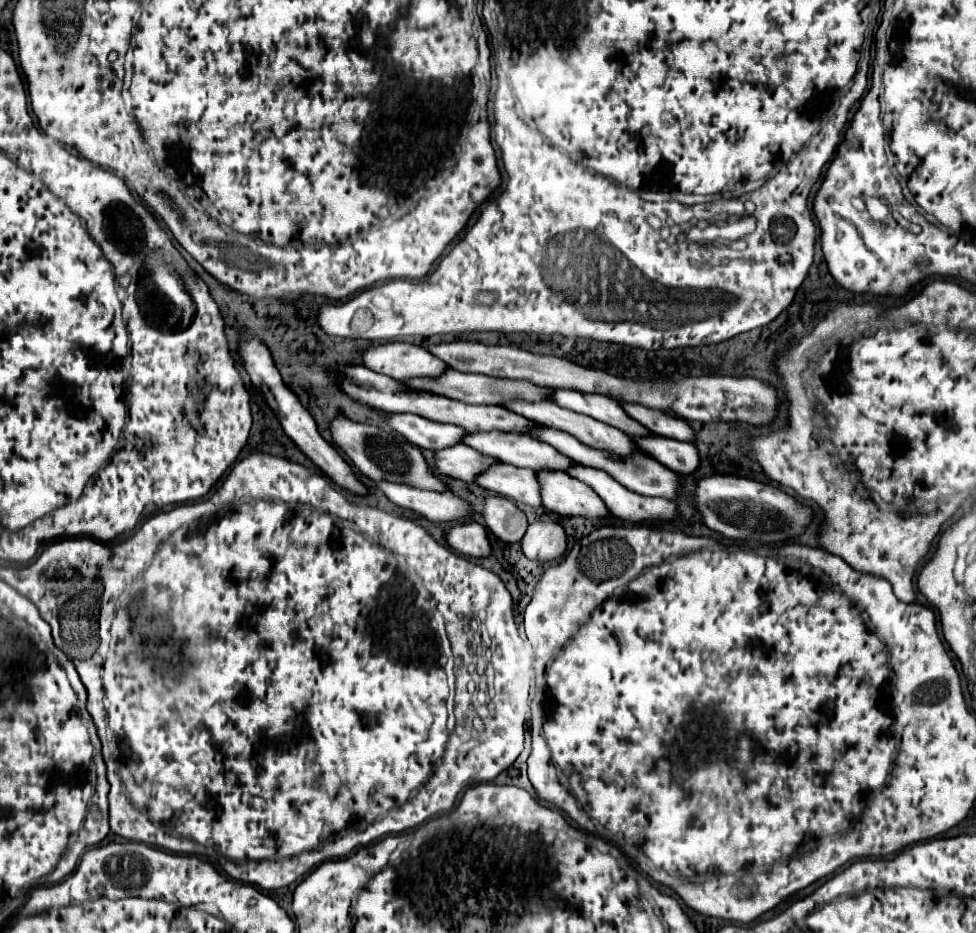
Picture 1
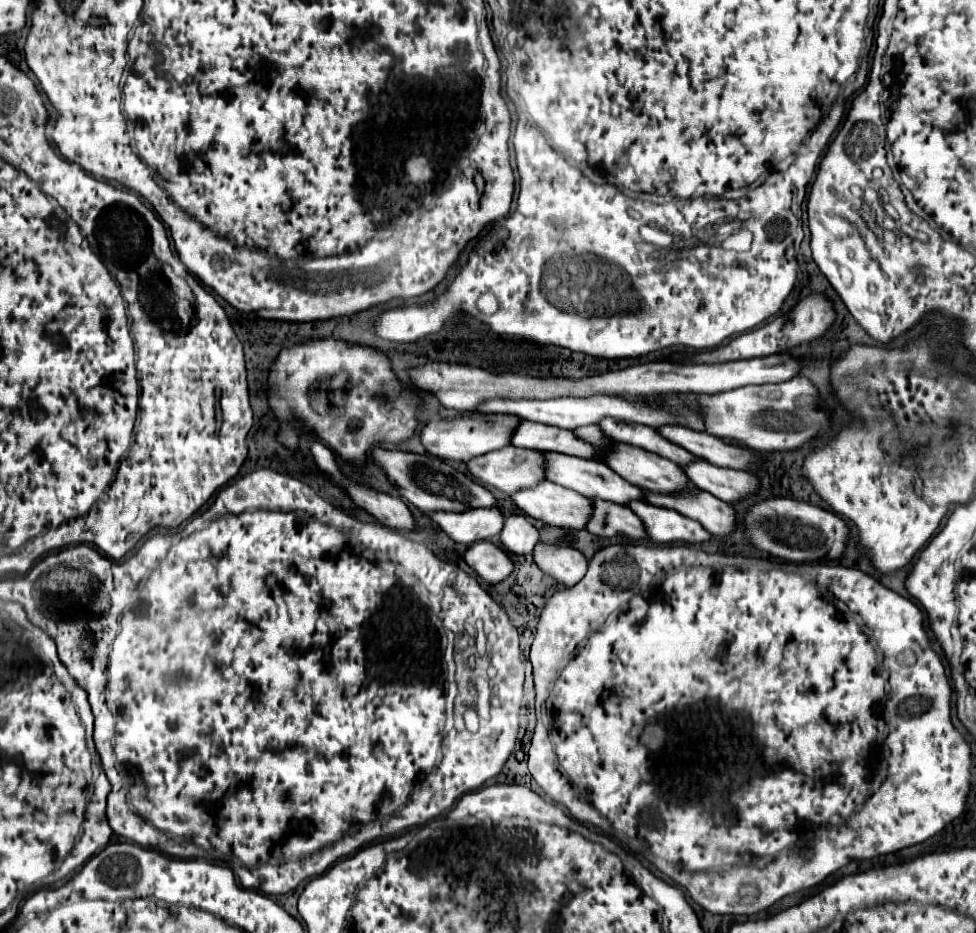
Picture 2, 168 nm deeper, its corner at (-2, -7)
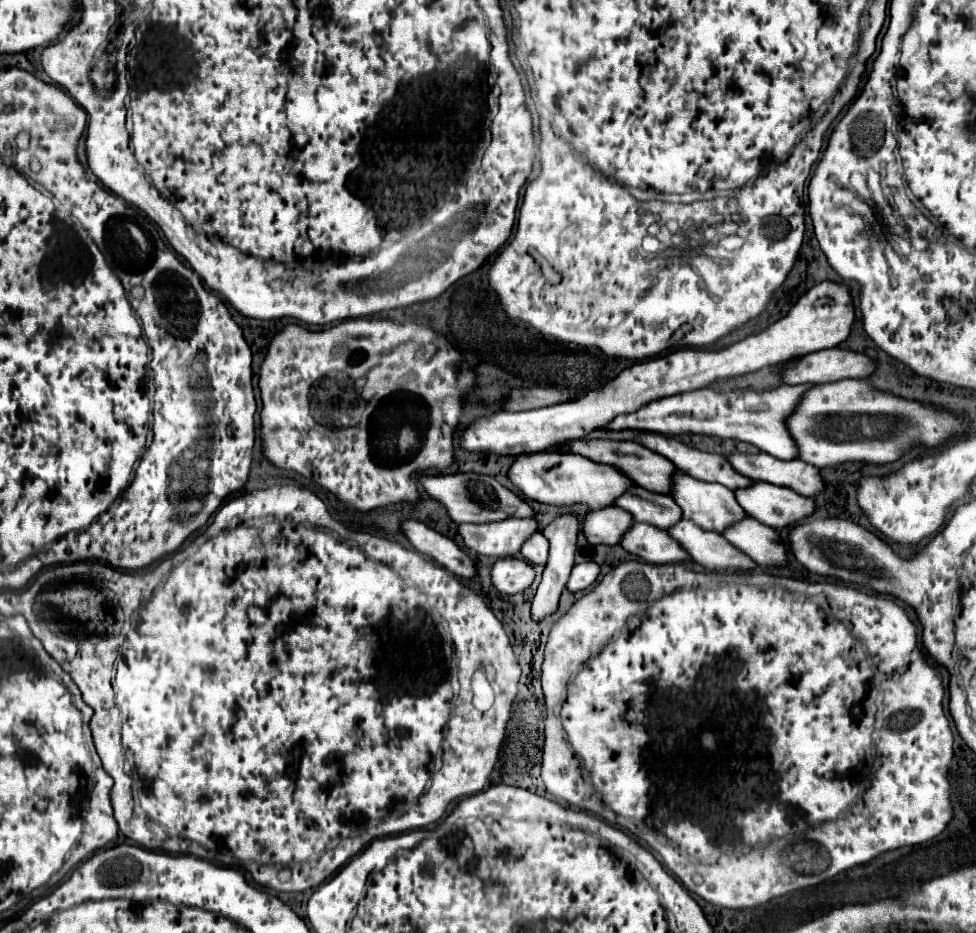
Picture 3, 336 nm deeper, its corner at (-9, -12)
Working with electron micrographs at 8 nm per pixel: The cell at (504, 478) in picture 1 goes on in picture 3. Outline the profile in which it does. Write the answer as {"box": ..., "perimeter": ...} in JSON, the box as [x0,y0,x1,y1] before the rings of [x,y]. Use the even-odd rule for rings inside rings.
{"box":[584,508,634,546],"perimeter":[[[604,508],[604,510],[592,510],[586,516],[584,522],[584,534],[590,544],[608,544],[616,546],[626,530],[632,526],[634,518],[628,516],[626,510],[622,508]]]}

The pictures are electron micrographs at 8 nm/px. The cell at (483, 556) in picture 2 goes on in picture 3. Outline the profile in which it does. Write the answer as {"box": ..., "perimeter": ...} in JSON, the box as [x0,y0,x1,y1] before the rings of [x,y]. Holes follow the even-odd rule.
{"box":[492,558,534,594],"perimeter":[[[500,558],[492,566],[492,584],[502,594],[518,594],[534,582],[534,568],[520,558]]]}

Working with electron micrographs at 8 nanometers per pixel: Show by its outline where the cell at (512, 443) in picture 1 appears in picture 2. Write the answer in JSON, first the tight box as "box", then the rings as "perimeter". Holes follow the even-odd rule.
{"box":[543,451,641,505],"perimeter":[[[543,451],[543,471],[545,471],[545,479],[563,485],[567,489],[573,489],[585,497],[599,497],[605,501],[613,501],[619,505],[627,505],[633,499],[641,499],[641,491],[631,485],[629,481],[625,481],[623,477],[619,477],[613,469],[609,469],[605,463],[595,461],[595,459],[579,459],[579,457],[571,457],[571,455],[563,455],[563,453],[555,453],[555,451]]]}

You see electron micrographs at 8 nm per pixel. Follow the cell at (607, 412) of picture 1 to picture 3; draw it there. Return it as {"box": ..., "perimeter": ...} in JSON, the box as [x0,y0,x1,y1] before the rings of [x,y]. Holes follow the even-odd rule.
{"box":[638,434,754,490],"perimeter":[[[642,434],[638,436],[638,442],[646,448],[652,448],[654,452],[660,452],[668,460],[676,464],[676,468],[696,480],[702,482],[718,482],[730,490],[738,488],[750,488],[754,482],[742,474],[738,474],[732,464],[720,456],[710,452],[700,452],[694,448],[688,448],[672,438],[664,438],[658,434]]]}

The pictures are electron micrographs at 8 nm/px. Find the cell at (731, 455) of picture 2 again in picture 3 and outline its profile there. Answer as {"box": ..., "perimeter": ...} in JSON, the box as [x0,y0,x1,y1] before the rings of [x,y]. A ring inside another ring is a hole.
{"box":[730,452,824,496],"perimeter":[[[766,452],[730,454],[730,464],[744,476],[776,486],[790,488],[804,496],[816,496],[824,490],[820,470],[802,460],[780,460]]]}

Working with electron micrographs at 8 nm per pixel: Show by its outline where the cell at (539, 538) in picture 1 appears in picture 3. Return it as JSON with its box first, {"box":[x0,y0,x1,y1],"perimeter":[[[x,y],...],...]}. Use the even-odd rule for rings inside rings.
{"box":[568,562,600,592],"perimeter":[[[580,562],[572,568],[570,580],[568,580],[568,590],[570,592],[582,592],[586,590],[590,584],[596,582],[600,574],[600,566],[596,562]]]}

